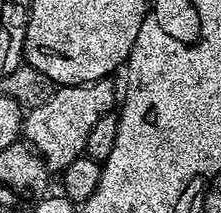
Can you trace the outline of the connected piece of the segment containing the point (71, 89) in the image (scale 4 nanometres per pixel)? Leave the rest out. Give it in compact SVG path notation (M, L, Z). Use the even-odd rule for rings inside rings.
M114 79L94 80L88 84L65 84L56 87L49 102L30 109L23 118L22 135L32 148L42 156L48 169L62 170L71 165L78 156L84 155L89 142L89 130L93 122L112 111L117 104Z

